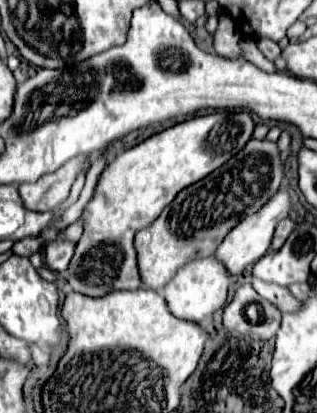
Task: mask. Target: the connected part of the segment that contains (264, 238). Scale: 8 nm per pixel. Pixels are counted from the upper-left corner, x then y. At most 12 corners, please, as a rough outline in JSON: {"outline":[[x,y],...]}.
{"outline":[[286,187],[220,243],[214,259],[240,275],[270,249],[288,217]]}

